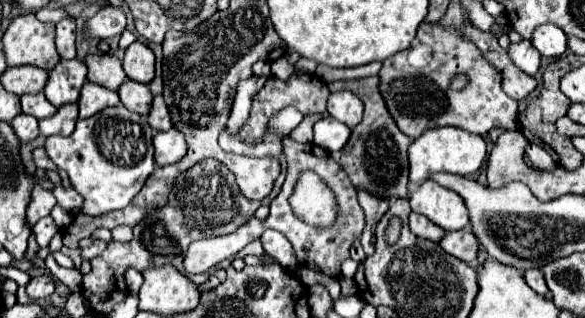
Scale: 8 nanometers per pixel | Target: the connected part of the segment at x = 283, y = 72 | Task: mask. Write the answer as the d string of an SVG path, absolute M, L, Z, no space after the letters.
M281 57L281 59L277 59L275 63L271 63L271 71L273 71L275 77L279 77L279 79L287 79L287 77L293 75L293 65L289 65L285 57Z

